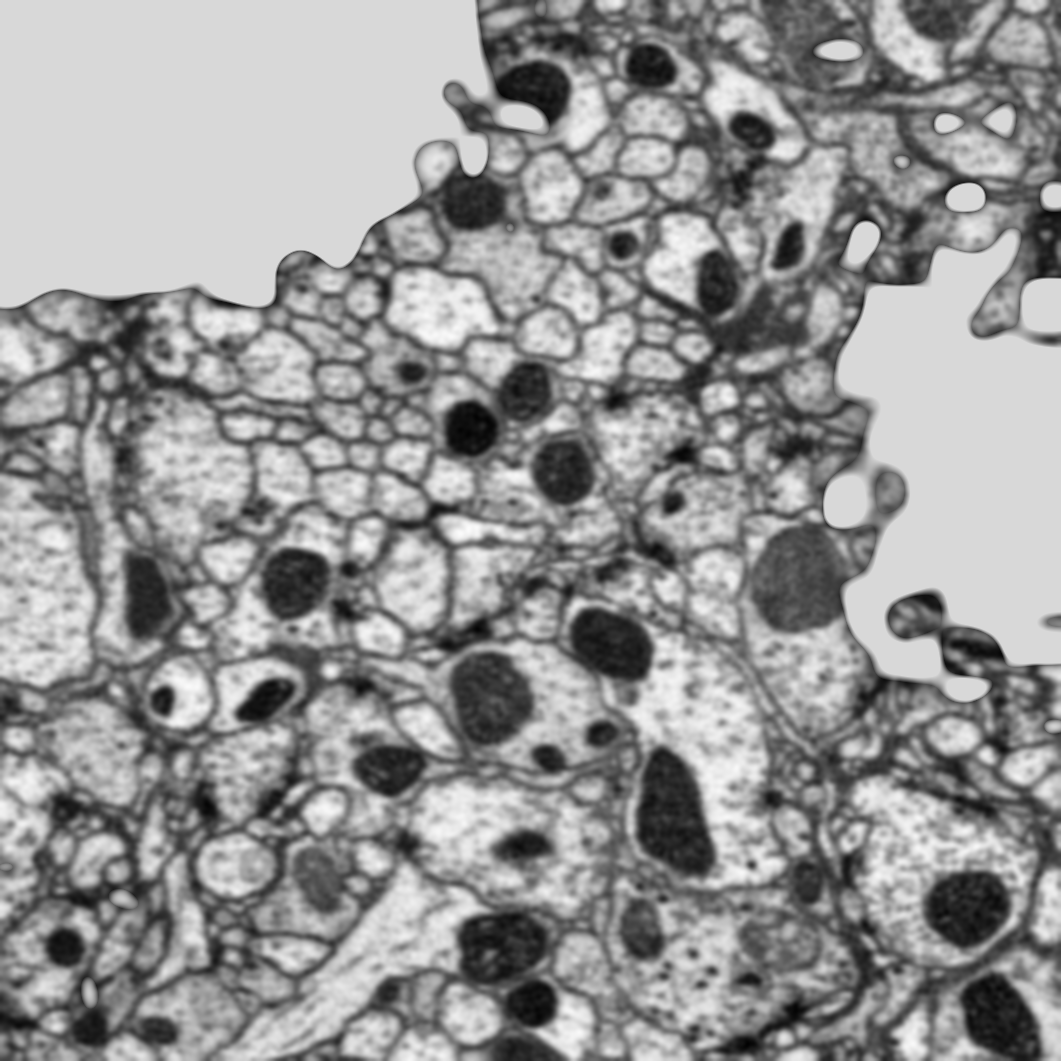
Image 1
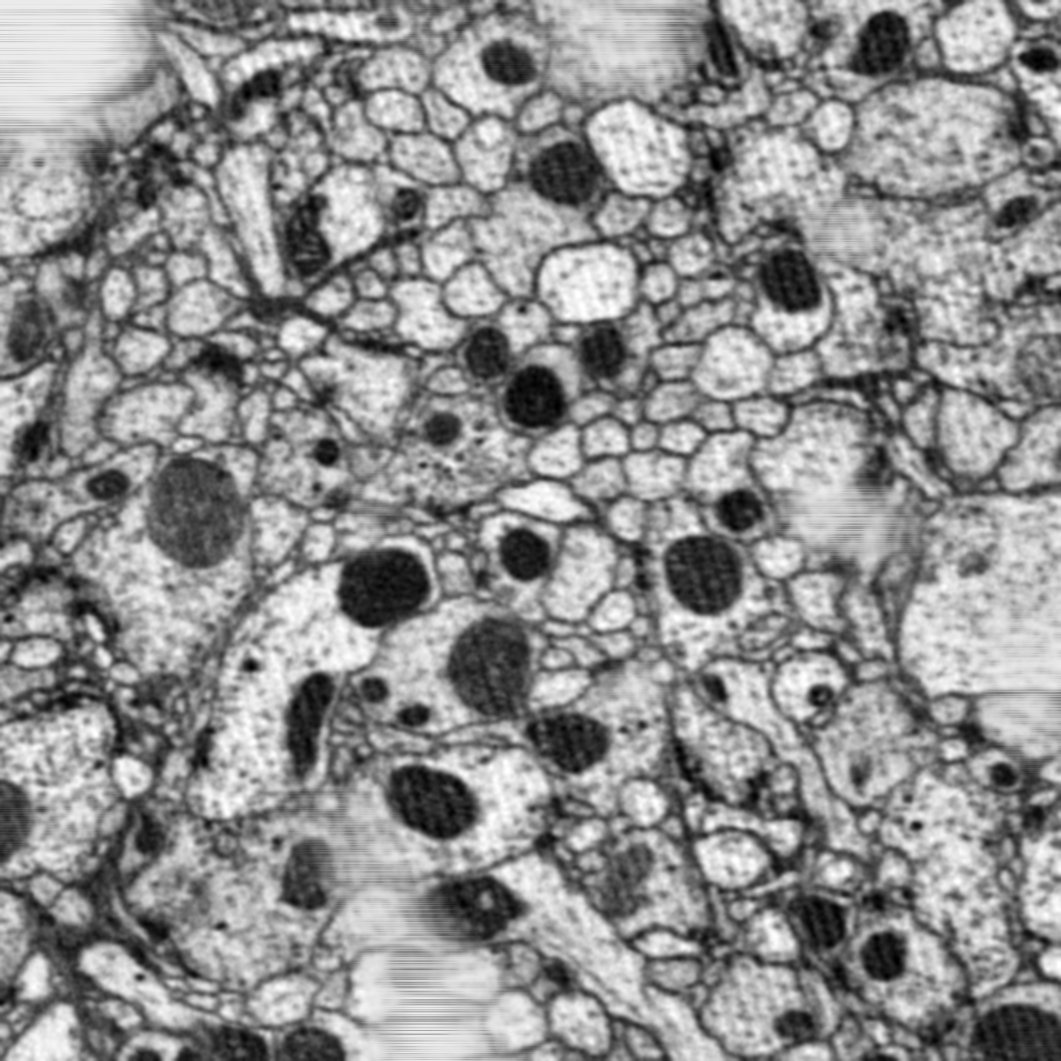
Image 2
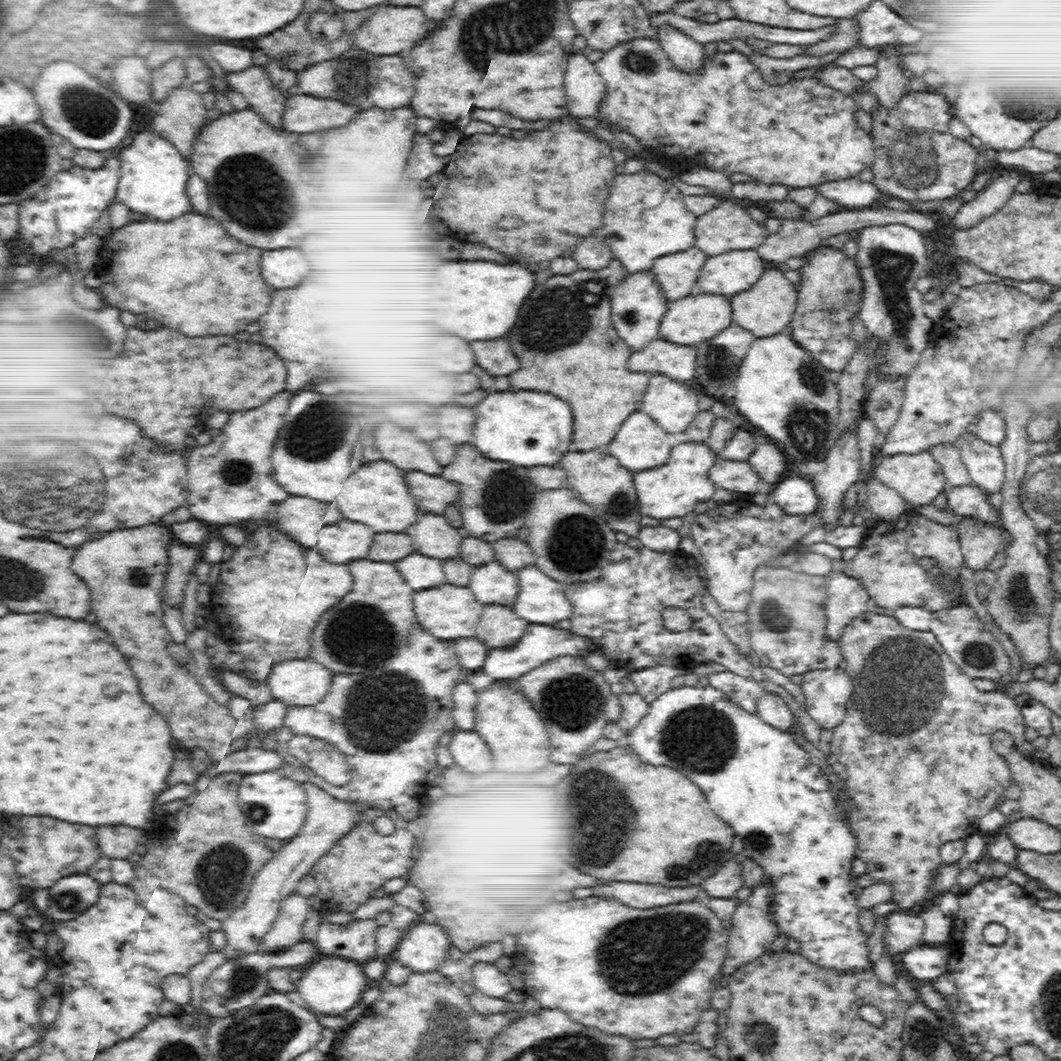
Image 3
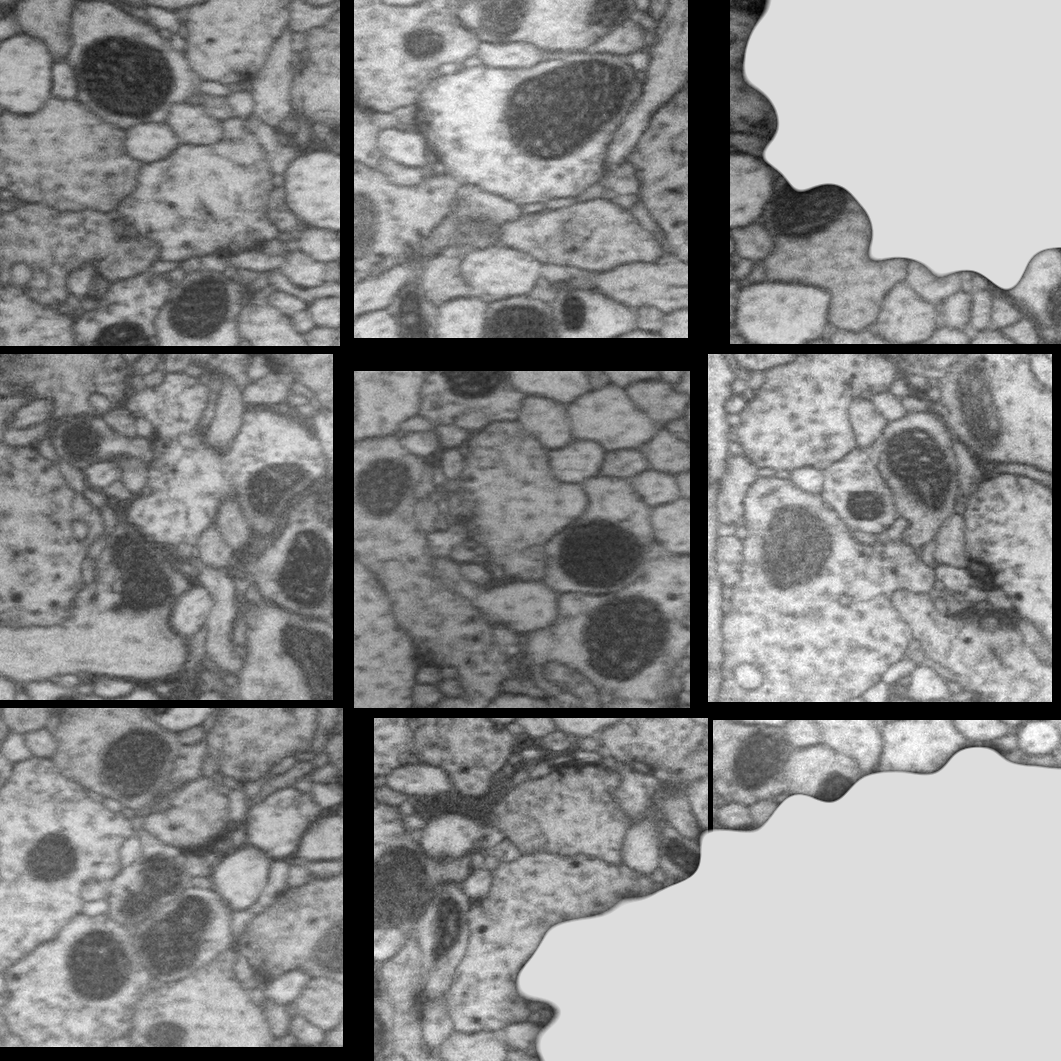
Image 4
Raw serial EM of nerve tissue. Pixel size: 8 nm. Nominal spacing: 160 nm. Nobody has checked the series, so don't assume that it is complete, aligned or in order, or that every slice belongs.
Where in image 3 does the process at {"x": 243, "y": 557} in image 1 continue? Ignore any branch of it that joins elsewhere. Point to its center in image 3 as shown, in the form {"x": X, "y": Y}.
{"x": 296, "y": 682}

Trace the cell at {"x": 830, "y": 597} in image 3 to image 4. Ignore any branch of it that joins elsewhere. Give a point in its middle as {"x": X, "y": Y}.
{"x": 731, "y": 506}

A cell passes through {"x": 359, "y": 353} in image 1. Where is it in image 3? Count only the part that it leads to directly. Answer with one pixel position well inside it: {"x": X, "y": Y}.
{"x": 398, "y": 446}

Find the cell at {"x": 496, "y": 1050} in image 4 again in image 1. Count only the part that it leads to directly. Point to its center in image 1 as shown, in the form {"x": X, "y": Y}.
{"x": 813, "y": 386}

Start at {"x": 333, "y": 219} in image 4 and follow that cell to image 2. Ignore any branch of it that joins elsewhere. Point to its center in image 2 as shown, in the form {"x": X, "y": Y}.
{"x": 646, "y": 157}

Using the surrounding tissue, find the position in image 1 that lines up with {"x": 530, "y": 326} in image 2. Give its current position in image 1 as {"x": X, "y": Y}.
{"x": 485, "y": 362}

